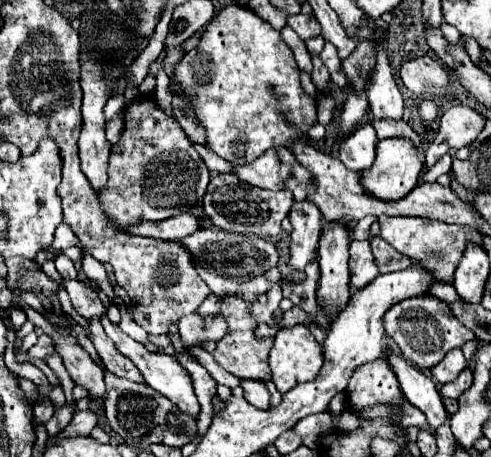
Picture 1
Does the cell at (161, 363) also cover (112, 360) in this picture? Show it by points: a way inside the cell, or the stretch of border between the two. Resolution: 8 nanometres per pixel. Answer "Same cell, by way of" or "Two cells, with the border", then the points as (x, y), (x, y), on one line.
Two cells, with the border (101, 319), (105, 334), (111, 339), (115, 348), (137, 366), (142, 377), (145, 379), (145, 383)

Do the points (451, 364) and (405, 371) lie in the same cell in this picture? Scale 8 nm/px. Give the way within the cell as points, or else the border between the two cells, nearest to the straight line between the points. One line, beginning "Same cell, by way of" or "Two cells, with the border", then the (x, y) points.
Two cells, with the border (428, 373), (431, 375), (432, 379), (434, 379), (434, 381), (438, 385)

